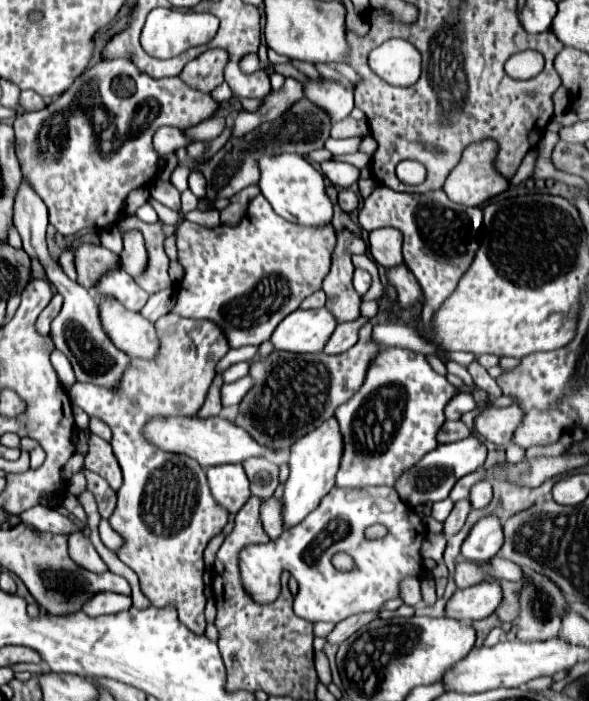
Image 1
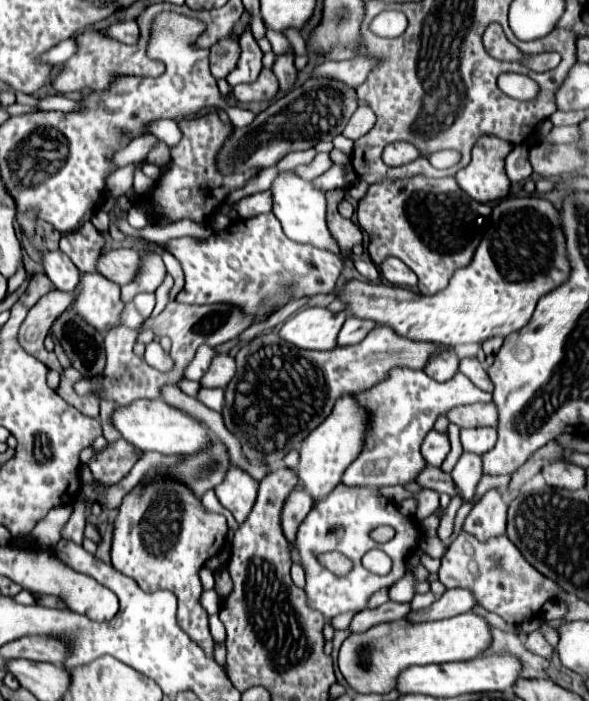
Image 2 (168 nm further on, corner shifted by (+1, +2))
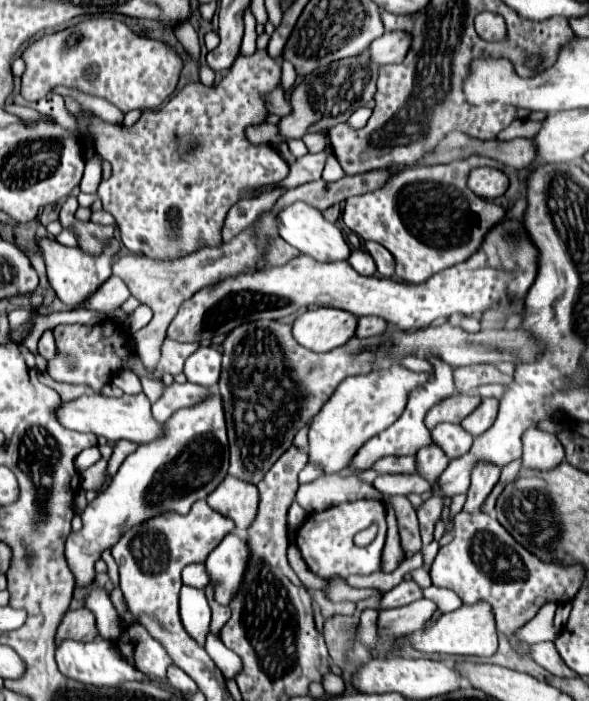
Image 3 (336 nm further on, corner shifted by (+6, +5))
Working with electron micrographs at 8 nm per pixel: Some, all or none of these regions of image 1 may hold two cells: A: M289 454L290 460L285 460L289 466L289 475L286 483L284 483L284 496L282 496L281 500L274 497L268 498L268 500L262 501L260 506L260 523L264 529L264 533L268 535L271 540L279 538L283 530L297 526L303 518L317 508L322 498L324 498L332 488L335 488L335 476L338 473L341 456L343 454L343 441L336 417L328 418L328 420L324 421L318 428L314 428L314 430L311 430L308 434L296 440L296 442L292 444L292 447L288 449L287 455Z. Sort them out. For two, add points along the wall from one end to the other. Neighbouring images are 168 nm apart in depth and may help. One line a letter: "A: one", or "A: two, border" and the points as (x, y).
A: two, border (281, 500), (280, 517), (283, 529)

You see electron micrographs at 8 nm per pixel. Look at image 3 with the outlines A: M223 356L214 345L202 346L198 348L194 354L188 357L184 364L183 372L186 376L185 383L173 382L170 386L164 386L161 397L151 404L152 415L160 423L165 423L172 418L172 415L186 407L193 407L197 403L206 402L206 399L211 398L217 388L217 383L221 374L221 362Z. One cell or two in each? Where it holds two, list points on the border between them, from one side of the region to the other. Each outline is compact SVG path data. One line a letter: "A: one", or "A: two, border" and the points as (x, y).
A: two, border (187, 381), (208, 386), (214, 391)

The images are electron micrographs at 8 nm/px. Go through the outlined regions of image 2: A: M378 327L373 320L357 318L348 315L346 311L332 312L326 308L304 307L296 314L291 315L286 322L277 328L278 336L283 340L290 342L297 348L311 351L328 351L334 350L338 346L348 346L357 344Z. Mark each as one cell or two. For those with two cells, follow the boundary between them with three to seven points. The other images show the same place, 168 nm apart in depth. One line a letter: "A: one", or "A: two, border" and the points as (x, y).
A: two, border (347, 314), (337, 334), (338, 345)

